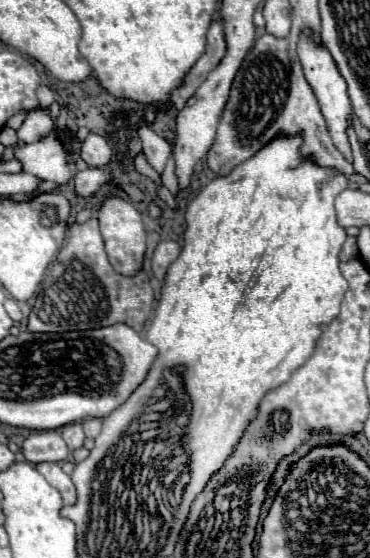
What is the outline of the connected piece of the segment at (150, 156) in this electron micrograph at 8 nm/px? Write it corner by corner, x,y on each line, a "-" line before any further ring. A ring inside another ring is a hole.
140,122
140,126
138,126
138,136
140,136
142,144
144,144
142,150
146,154
146,160
150,162
150,166
156,172
162,172
164,166
166,166
166,160
168,160
168,156
172,152
172,146
164,138
160,138
158,134
154,134
148,128
148,124
144,124
144,122

